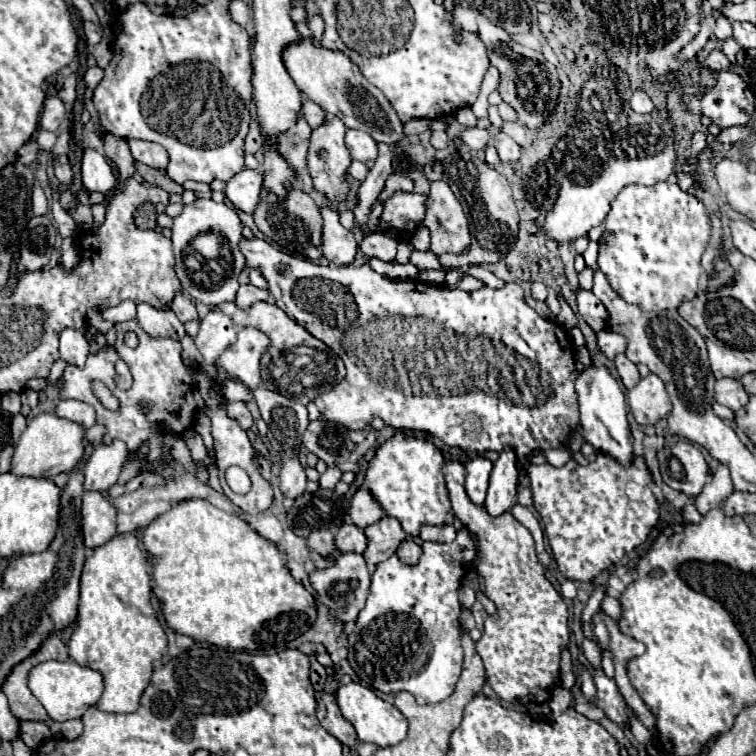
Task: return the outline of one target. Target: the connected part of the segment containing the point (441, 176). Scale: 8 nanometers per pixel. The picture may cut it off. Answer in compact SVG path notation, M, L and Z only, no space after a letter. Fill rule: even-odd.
M461 152L451 156L451 162L433 162L423 168L429 182L445 180L463 208L467 208L471 244L461 254L441 254L439 260L447 268L463 266L463 264L491 264L505 258L507 246L513 246L517 240L519 216L511 198L511 186L505 176L501 176L495 168L481 162L479 158L463 156Z

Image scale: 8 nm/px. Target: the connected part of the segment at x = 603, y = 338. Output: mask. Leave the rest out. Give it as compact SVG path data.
M601 330L597 332L597 344L607 358L615 358L619 352L625 352L627 338L611 330Z

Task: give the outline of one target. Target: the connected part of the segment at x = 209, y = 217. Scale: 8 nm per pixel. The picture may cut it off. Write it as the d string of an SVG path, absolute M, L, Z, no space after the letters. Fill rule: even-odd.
M199 198L193 204L185 206L185 210L173 220L173 250L175 256L183 254L189 242L199 234L221 234L227 238L231 252L239 252L241 240L241 220L235 208L227 204L217 204L207 198Z

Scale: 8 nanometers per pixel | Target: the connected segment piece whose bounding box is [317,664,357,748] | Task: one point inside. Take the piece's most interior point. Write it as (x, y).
(328, 712)

